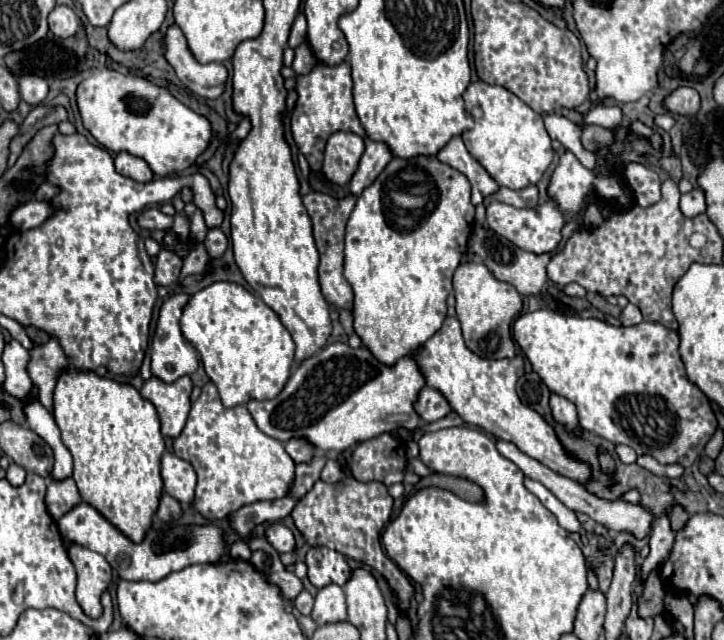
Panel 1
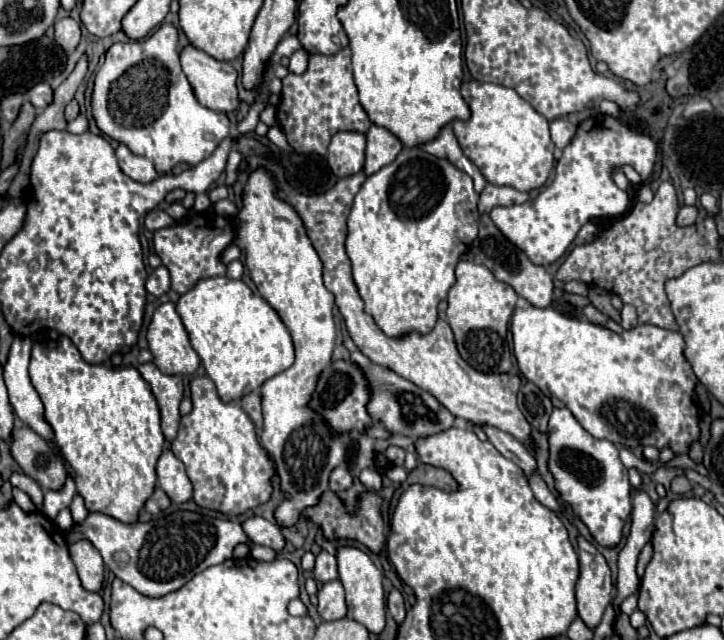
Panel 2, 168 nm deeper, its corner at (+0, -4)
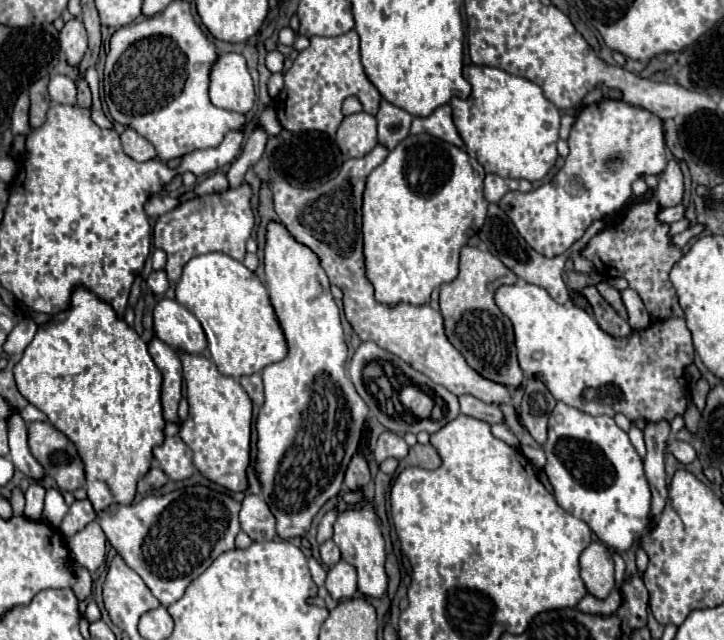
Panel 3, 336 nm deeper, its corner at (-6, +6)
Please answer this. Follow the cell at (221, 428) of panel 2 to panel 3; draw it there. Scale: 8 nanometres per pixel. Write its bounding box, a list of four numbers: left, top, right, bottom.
[176,349,252,491]

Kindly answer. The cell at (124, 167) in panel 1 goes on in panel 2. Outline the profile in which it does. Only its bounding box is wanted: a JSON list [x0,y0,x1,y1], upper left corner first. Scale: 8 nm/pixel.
[116,145,158,183]

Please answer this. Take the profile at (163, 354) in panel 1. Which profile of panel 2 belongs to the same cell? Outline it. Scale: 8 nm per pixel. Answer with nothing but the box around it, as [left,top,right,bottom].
[148,303,200,375]

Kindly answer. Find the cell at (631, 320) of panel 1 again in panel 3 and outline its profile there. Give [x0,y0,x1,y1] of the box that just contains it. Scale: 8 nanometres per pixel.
[622,289,652,331]

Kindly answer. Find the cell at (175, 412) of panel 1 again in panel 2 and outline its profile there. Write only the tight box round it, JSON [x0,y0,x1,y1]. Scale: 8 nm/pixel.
[138,363,184,441]

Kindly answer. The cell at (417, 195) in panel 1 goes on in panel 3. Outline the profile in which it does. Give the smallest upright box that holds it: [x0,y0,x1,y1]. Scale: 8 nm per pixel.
[362,133,488,305]

